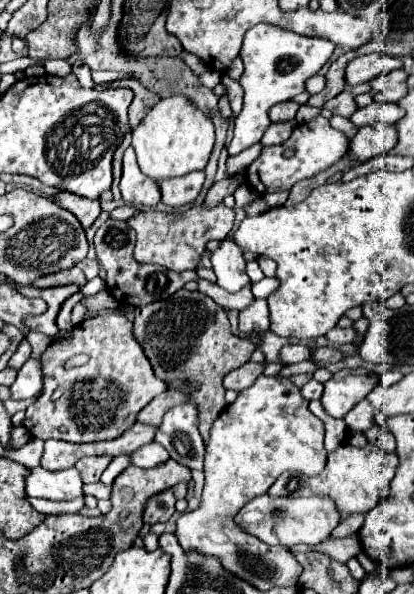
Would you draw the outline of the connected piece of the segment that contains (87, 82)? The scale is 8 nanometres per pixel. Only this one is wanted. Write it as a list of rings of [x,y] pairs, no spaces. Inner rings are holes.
[[[83,63],[83,65],[75,67],[75,69],[73,69],[73,73],[77,75],[77,79],[79,79],[79,83],[81,83],[83,87],[95,87],[95,81],[91,79],[91,69],[89,69],[89,65],[87,65],[87,63]]]

